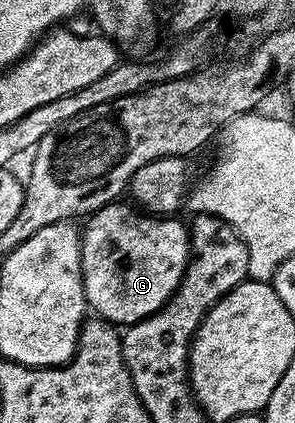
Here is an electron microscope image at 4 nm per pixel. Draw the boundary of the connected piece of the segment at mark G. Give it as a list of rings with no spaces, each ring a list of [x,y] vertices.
[[[115,200],[101,206],[85,219],[86,227],[83,225],[80,230],[82,283],[87,307],[97,317],[105,318],[122,328],[157,312],[174,294],[174,289],[180,284],[186,265],[190,262],[190,232],[177,222],[177,217],[151,216],[139,212],[133,205],[125,206],[124,203],[125,201]]]

